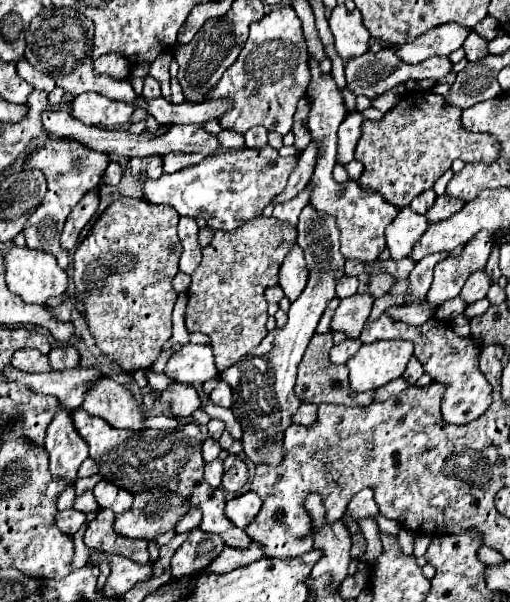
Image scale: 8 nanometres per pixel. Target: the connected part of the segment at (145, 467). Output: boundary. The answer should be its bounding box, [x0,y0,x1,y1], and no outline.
[72,409,250,549]

